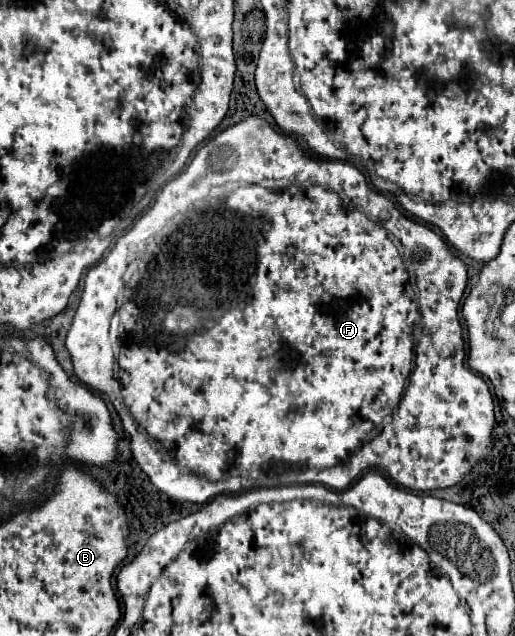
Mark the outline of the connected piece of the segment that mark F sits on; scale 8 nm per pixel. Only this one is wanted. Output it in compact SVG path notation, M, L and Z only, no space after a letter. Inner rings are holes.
M249 117L249 119L245 119L245 121L237 123L237 125L233 125L233 127L225 129L225 131L221 131L219 135L215 135L215 139L213 139L211 143L203 145L203 147L201 147L201 149L195 153L193 161L191 161L191 163L189 163L189 165L187 165L187 167L185 167L185 169L183 169L179 175L175 175L175 177L173 177L173 179L171 179L171 181L169 181L169 183L167 183L167 185L165 185L165 187L159 191L159 195L157 195L155 203L151 205L151 219L155 219L155 231L163 229L163 225L165 225L165 223L167 223L171 217L175 217L177 213L179 213L179 215L177 215L175 219L171 219L171 221L165 225L165 229L163 229L163 231L157 235L157 245L155 245L155 247L157 247L157 251L155 251L155 247L151 249L151 243L149 243L149 241L145 243L145 245L149 245L147 249L139 247L139 243L143 243L143 235L147 235L147 231L143 231L143 227L147 227L147 219L139 217L139 219L135 221L135 225L133 225L133 227L131 227L131 229L125 233L125 235L121 235L121 237L117 239L117 243L115 243L113 251L109 251L109 255L107 255L103 261L99 261L95 267L91 267L91 269L89 269L89 273L87 273L87 277L85 277L85 289L83 289L83 295L81 295L81 303L79 303L79 307L77 307L77 313L75 313L73 325L71 325L69 333L67 333L67 351L71 353L71 359L73 359L73 367L75 367L75 373L77 373L77 377L79 377L79 379L81 379L81 381L83 381L87 387L91 387L91 389L101 389L101 393L105 393L105 395L111 399L111 403L115 405L115 409L117 409L117 413L119 413L119 417L121 417L121 421L123 421L125 433L127 433L127 435L129 435L129 439L131 439L131 451L133 451L133 457L135 457L135 461L141 465L141 469L143 469L143 471L149 475L151 483L153 483L153 485L155 485L159 491L163 491L165 495L169 495L169 497L171 497L171 499L175 499L175 501L207 503L207 501L211 501L213 497L217 497L217 495L223 495L227 489L231 489L231 491L227 491L227 493L239 493L239 491L247 491L247 487L232 487L232 479L229 478L232 478L233 475L251 477L251 479L247 479L247 483L251 483L251 485L257 485L257 487L279 487L279 485L291 485L291 483L321 483L321 485L325 485L325 487L329 487L329 489L343 491L343 489L347 489L347 487L349 487L349 483L353 483L357 477L361 477L361 475L363 475L365 471L369 471L369 469L379 469L379 471L387 473L387 477L389 477L393 483L397 483L397 485L401 485L401 487L405 487L405 489L411 489L411 491L433 491L433 489L445 489L445 487L453 487L455 483L459 483L459 481L465 477L465 473L467 473L467 471L469 471L469 469L471 469L471 467L473 467L473 465L475 465L475 463L477 463L477 461L479 461L479 459L481 459L481 457L483 457L483 455L485 455L485 453L487 453L487 451L493 447L493 443L491 443L491 433L493 433L493 425L495 425L495 415L493 415L493 399L491 399L489 387L487 387L487 383L485 383L485 381L483 381L483 379L481 379L477 373L471 373L471 371L469 371L469 369L465 369L465 365L463 365L463 359L465 359L465 349L463 349L463 335L461 335L461 325L459 325L459 315L457 315L457 311L459 311L459 303L461 303L461 297L463 297L463 293L465 293L465 287L467 287L467 267L465 267L465 263L463 263L459 257L455 257L455 255L453 255L453 253L447 249L445 241L443 241L443 239L441 239L437 233L433 233L433 231L431 231L427 225L419 225L419 223L415 223L415 221L407 219L407 217L405 217L405 215L403 215L403 213L401 213L401 211L395 207L395 203L393 203L393 201L391 201L387 195L380 193L382 192L371 189L367 183L366 177L361 171L359 171L359 169L357 169L357 167L355 167L354 164L343 163L343 161L325 161L325 159L315 159L315 157L307 155L305 151L301 151L301 149L299 149L299 145L297 145L297 143L295 143L291 137L285 137L285 135L277 133L277 131L275 131L275 129L273 129L273 127L271 127L271 125L269 125L265 119L261 119L261 117ZM263 179L287 179L287 181L301 181L301 183L311 183L311 187L307 187L307 185L301 185L301 183L299 183L299 185L295 185L295 183L293 183L291 187L279 187L277 183L263 183L263 185L259 185L259 191L257 191L257 195L249 195L249 203L247 203L247 207L245 207L243 211L241 211L241 209L239 209L239 211L233 211L233 209L229 209L229 207L227 207L227 203L225 203L225 201L215 201L215 203L209 203L209 205L205 203L205 207L207 207L207 209L185 213L187 209L193 209L193 207L195 207L195 203L199 203L199 201L203 201L205 197L209 197L209 193L211 193L211 189L213 189L213 187L225 187L225 185L231 185L231 187L241 187L241 185L257 185L257 183L261 183ZM375 221L383 221L387 231L385 231L383 227L379 227ZM139 251L149 251L149 253L151 253L151 257L149 257L149 261L147 261L147 265L145 265L145 273L141 273L141 279L139 279L139 283L135 285L135 289L133 289L133 295L131 295L131 303L133 303L133 305L135 305L135 309L137 309L137 323L135 323L135 331L129 331L129 333L127 333L127 337L123 339L123 342L119 340L119 342L115 345L112 343L109 337L109 323L111 323L111 317L113 317L113 313L117 311L117 293L121 291L121 287L119 287L119 275L123 275L123 271L127 269L127 265L129 265L133 259L137 259ZM415 277L417 277L417 287L419 287L419 309L417 309L417 295L415 295ZM417 326L421 326L423 331L422 333L413 333L413 329L415 329ZM115 359L118 366L119 381L121 381L121 395L123 395L123 401L125 401L125 405L129 407L129 411L133 413L133 417L135 417L135 419L131 417L131 413L127 411L127 407L125 407L125 405L119 401L119 397L117 397L117 395L115 395L115 391L113 391L113 381L115 381L113 367L115 367ZM135 421L137 421L137 425L141 425L141 427L143 427L143 431L147 431L147 435L149 435L151 439L147 439L147 435L143 435L143 431L139 431L139 427L135 427Z

